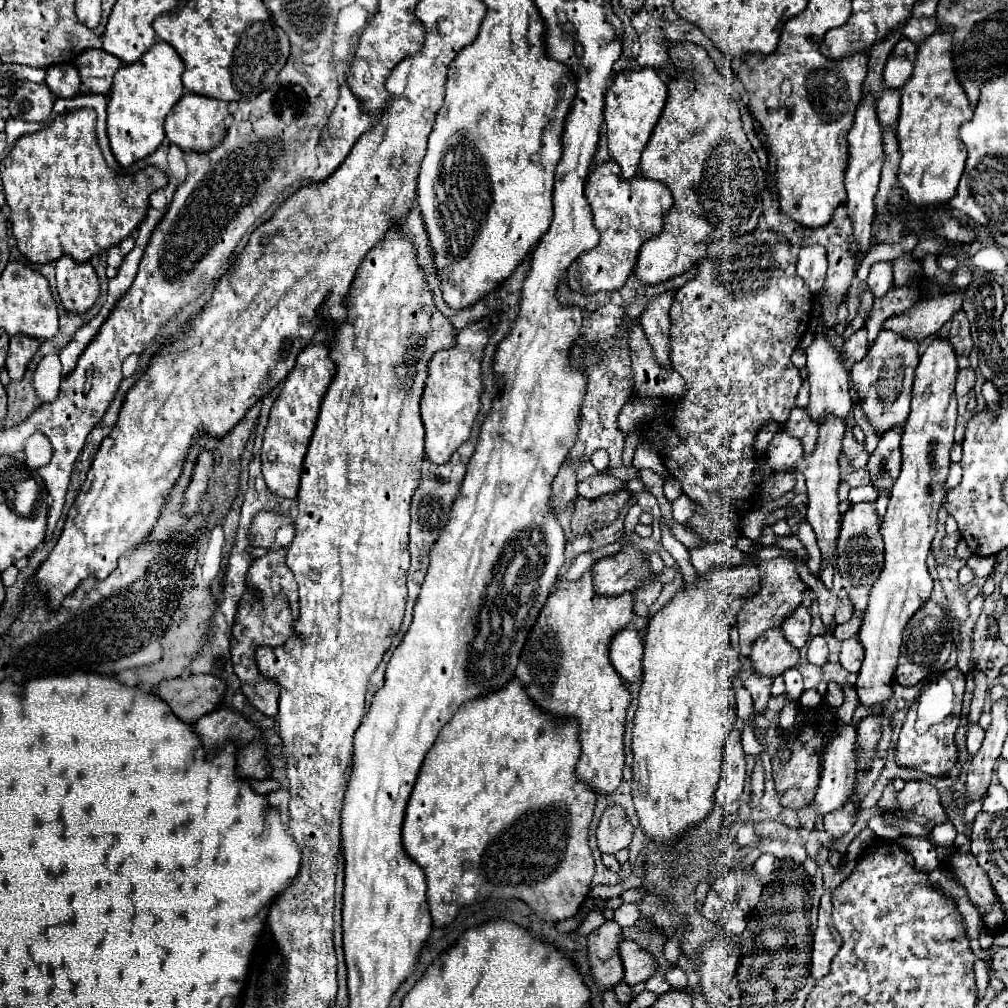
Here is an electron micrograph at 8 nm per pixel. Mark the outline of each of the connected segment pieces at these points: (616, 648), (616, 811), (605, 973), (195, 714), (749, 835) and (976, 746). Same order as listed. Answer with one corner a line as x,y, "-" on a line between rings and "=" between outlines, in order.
622,630
610,644
610,660
616,672
626,682
640,682
642,678
644,642
636,630
=
612,804
604,810
598,828
596,828
596,838
598,838
598,848
604,854
616,854
618,850
628,848
630,844
630,830
634,826
630,824
626,810
620,808
618,804
=
612,920
604,922
598,930
588,936
588,958
594,980
604,992
608,986
614,988
624,978
622,958
618,954
618,942
622,942
622,928
=
190,674
158,684
154,694
166,700
180,720
194,724
206,712
220,706
226,694
226,682
208,674
=
751,821
744,824
738,831
735,841
740,845
748,845
756,842
757,837
754,833
753,823
=
978,724
968,726
968,732
966,732
966,748
968,748
968,754
970,756
974,756
980,750
982,740
984,740
984,730

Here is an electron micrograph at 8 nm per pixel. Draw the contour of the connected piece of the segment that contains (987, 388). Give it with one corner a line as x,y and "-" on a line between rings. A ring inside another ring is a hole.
986,380
984,386
982,386
982,396
986,398
986,404
994,408
994,404
998,404
998,388
996,388
996,384

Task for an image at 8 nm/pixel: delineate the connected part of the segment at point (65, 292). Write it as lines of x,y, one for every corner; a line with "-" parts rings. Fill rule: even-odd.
62,256
56,262
56,282
60,300
70,312
86,312
94,306
100,292
100,282
92,264
78,264
70,256

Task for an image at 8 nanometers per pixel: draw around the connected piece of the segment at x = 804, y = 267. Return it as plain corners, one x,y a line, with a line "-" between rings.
820,244
804,246
798,256
798,276
804,280
806,286
810,286
812,294
818,294
822,290
824,278
826,278
826,250

